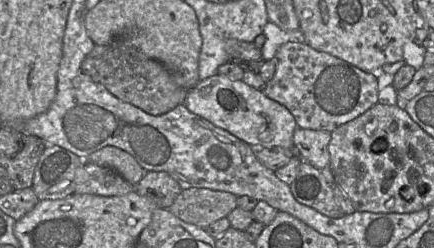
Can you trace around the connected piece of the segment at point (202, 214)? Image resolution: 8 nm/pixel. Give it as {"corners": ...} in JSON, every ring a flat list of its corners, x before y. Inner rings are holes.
{"corners":[[208,188,182,190,169,211,180,220,199,228,225,218,238,207,238,196]]}

